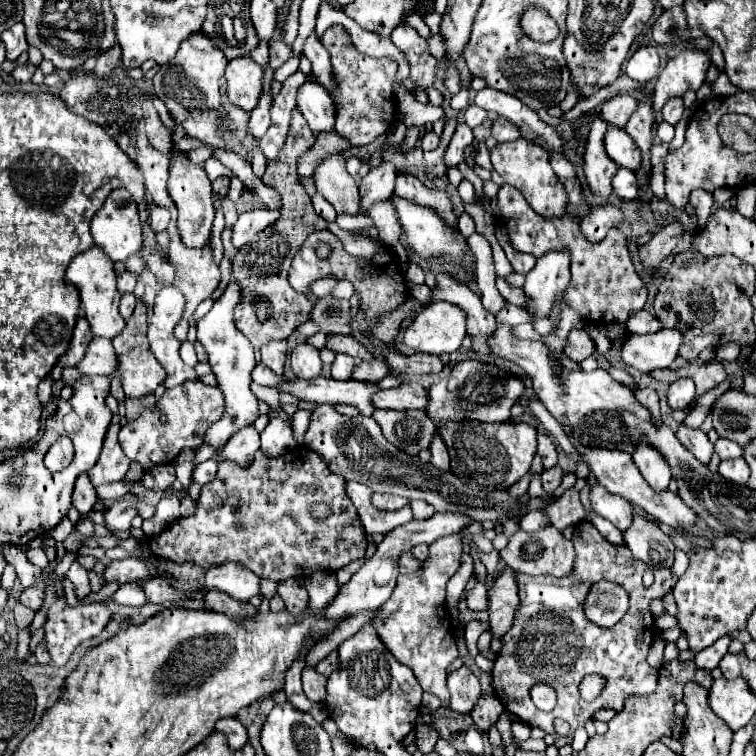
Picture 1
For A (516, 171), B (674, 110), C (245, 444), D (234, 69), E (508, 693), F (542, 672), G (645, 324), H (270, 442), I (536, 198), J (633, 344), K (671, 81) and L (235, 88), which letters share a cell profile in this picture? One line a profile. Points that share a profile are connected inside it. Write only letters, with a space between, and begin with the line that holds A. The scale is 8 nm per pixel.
A I
B
C
D L
E F
G
H
J
K

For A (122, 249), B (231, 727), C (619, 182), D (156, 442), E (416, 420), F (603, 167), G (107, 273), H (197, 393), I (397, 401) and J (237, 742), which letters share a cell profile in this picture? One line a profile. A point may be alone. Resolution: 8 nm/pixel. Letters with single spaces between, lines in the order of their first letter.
A
B J
C
D H
E
F
G
I

